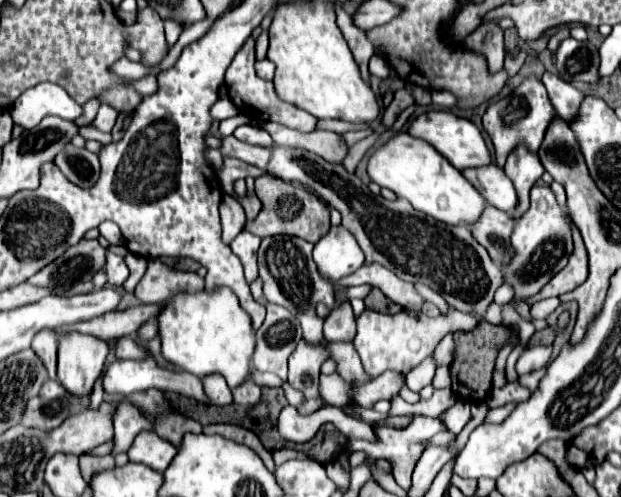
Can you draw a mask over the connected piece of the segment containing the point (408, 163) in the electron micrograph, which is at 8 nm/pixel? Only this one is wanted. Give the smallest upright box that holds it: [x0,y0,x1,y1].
[368,132,486,224]

